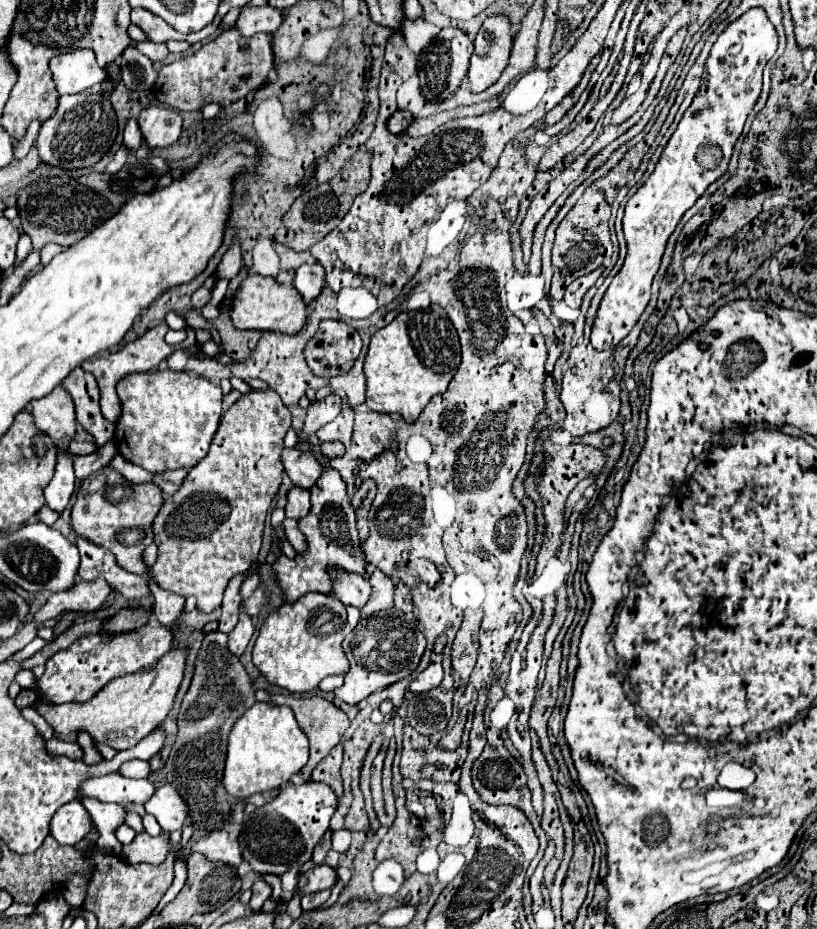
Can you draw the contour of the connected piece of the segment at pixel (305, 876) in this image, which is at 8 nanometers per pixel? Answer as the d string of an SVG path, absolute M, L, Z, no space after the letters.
M314 865L308 871L300 873L298 877L298 889L302 895L330 889L334 883L336 883L336 871L328 865Z

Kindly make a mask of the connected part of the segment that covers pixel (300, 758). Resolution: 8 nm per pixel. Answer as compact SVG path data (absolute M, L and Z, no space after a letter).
M256 701L236 721L228 739L228 757L224 767L224 787L232 797L248 799L254 793L284 787L290 775L308 763L308 737L298 727L294 711L286 705Z

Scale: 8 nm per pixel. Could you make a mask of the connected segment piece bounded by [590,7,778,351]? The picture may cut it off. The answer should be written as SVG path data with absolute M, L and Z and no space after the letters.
M762 7L748 9L716 39L704 67L700 91L664 147L656 169L626 205L624 235L628 253L622 269L612 279L596 311L590 333L590 343L596 351L616 347L644 313L650 301L650 285L660 267L666 241L684 211L696 203L710 183L726 173L734 143L742 135L744 123L760 97L762 71L776 49L778 33Z

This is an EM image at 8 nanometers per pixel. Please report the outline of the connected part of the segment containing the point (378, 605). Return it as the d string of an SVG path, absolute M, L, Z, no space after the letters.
M372 571L372 577L368 577L370 585L372 585L372 593L368 603L360 609L362 617L368 617L376 611L384 611L390 609L394 603L394 583L388 575L384 575L382 571Z

